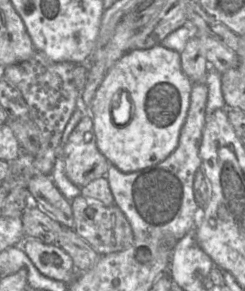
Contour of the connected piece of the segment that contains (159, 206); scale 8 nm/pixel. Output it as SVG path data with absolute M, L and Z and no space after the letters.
M198 82L194 83L191 89L191 94L190 94L190 105L188 109L188 113L185 119L185 122L181 128L180 131L180 136L179 136L179 141L176 149L163 161L159 162L156 165L153 165L147 169L143 169L140 171L135 171L135 172L130 172L130 173L124 173L120 171L117 167L114 165L110 164L106 178L109 182L109 186L111 189L111 192L114 197L114 204L122 210L122 212L125 214L126 218L128 219L132 231L133 231L133 246L138 248L141 246L146 247L148 250L151 250L151 248L158 248L158 249L170 249L173 250L176 243L183 238L192 228L195 227L195 214L198 209L203 209L198 206L198 204L195 201L194 194L193 194L193 183L194 183L194 177L196 171L201 167L201 158L199 154L199 149L201 145L201 140L202 140L202 133L203 133L203 128L205 125L205 120L206 120L206 102L207 102L207 97L208 97L208 87L204 82Z

